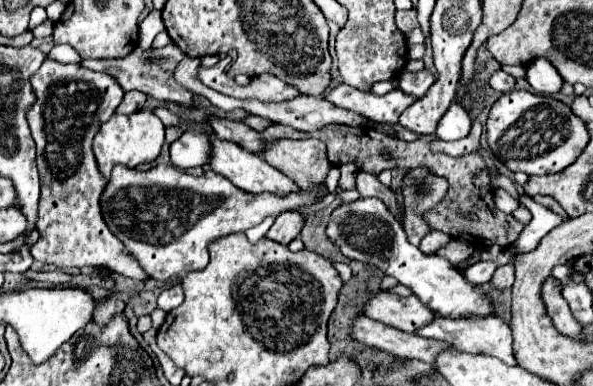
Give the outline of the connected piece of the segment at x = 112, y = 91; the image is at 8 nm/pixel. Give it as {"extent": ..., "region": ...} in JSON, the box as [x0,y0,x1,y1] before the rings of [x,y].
{"extent":[27,59,149,281],"region":[[[45,59],[29,81],[35,91],[35,103],[27,111],[27,121],[37,145],[37,167],[41,175],[39,241],[31,247],[31,255],[59,269],[105,265],[119,275],[147,281],[149,275],[109,231],[99,209],[99,197],[107,181],[101,177],[97,159],[93,157],[93,137],[97,129],[113,117],[125,91],[109,73],[97,73],[55,59]]]}

